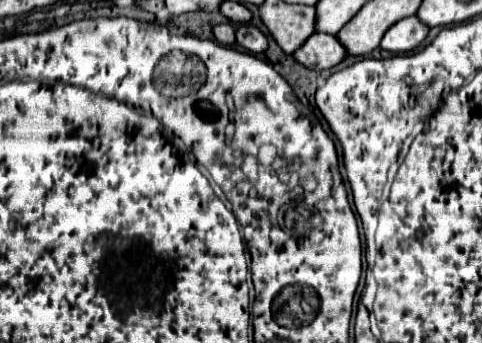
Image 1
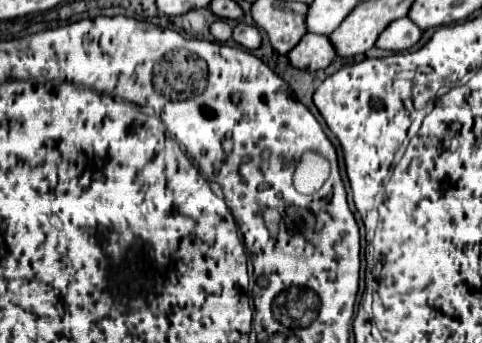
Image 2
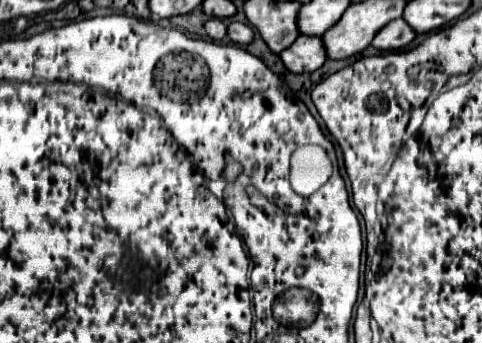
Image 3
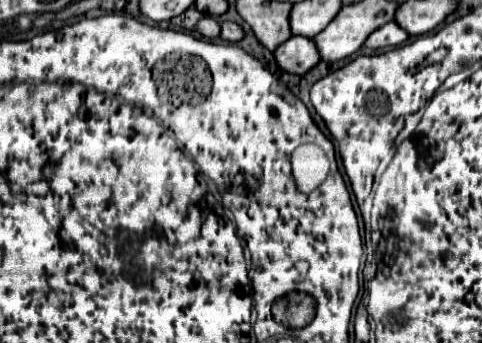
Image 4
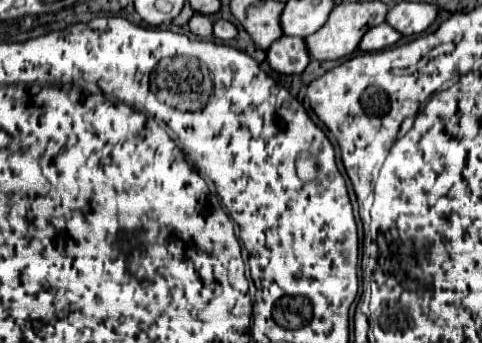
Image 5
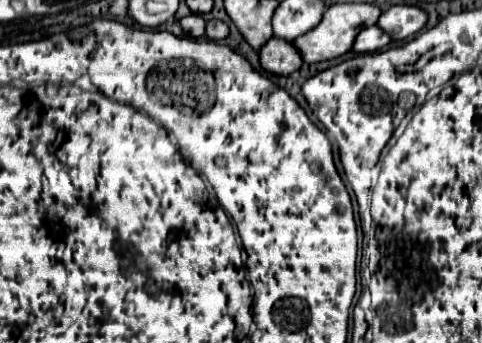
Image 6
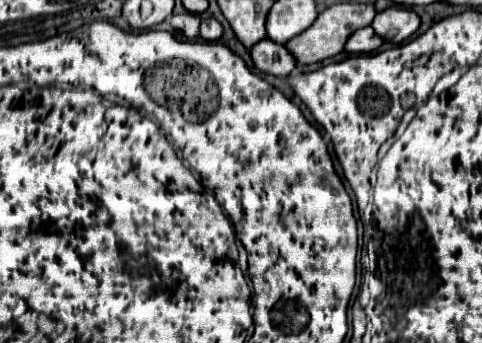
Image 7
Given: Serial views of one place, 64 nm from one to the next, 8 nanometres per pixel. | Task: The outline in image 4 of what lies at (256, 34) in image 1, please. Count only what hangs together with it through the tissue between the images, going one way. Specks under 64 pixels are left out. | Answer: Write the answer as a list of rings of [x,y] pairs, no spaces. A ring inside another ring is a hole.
[[[222,22],[220,24],[220,38],[222,40],[238,42],[238,40],[242,40],[242,36],[244,36],[244,32],[238,24],[234,24],[234,22]]]

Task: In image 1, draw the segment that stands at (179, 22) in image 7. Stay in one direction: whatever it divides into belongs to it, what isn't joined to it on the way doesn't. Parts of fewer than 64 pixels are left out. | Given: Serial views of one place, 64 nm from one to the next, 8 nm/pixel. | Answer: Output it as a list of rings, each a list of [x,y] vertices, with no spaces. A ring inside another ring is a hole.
[[[218,24],[218,26],[214,26],[214,36],[216,36],[216,40],[220,44],[226,44],[226,46],[236,42],[236,38],[234,38],[234,26],[232,24]]]

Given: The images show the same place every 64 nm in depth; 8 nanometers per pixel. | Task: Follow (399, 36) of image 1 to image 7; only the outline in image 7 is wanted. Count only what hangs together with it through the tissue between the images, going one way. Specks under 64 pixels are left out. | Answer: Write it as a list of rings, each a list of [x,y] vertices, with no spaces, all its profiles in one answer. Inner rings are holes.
[[[368,26],[368,28],[356,30],[348,38],[348,44],[344,46],[344,50],[350,52],[350,54],[368,54],[368,52],[378,50],[382,44],[384,44],[384,40],[380,36],[376,36],[374,30]]]

